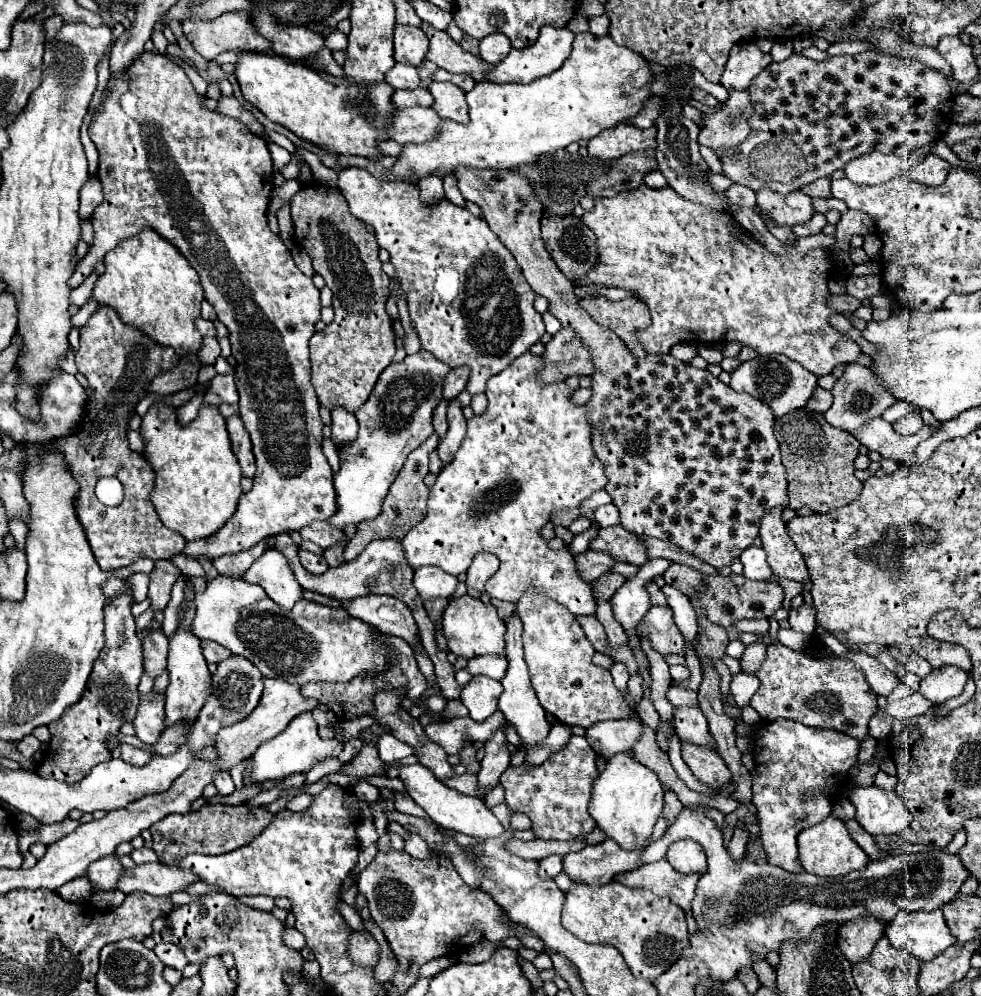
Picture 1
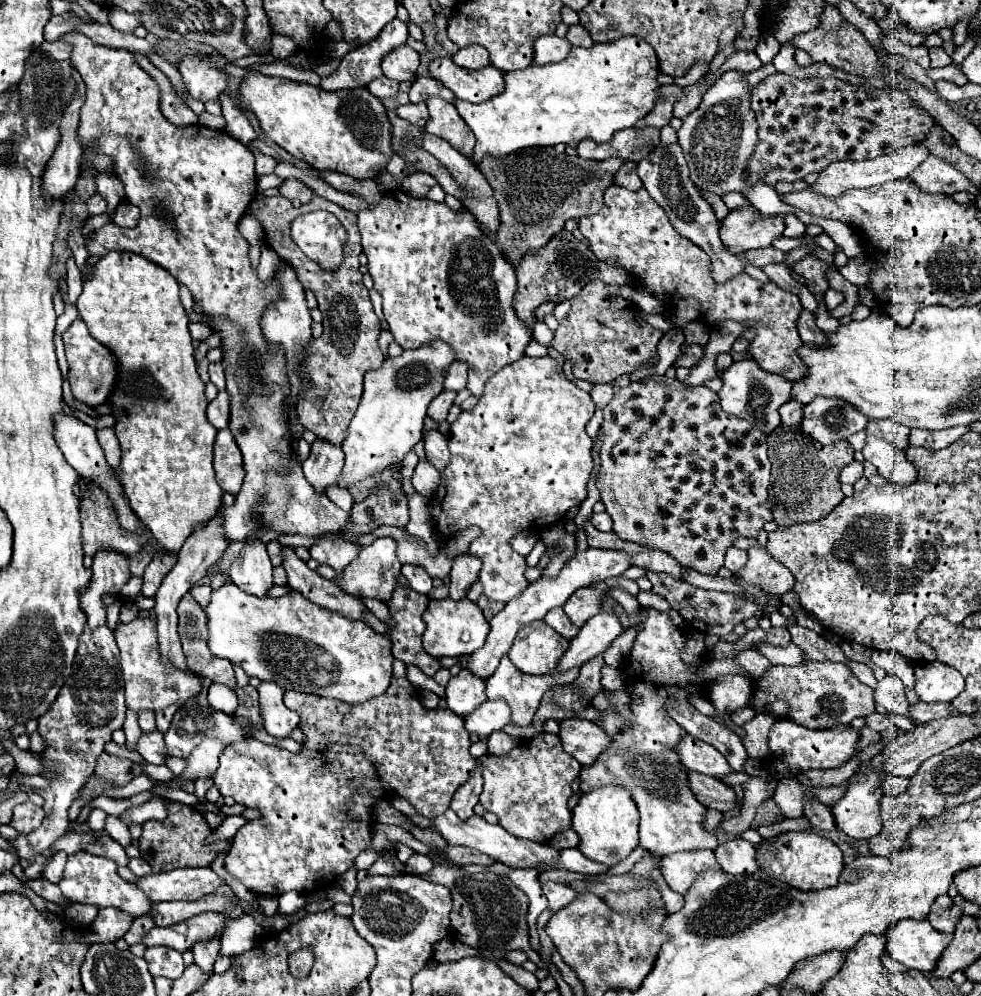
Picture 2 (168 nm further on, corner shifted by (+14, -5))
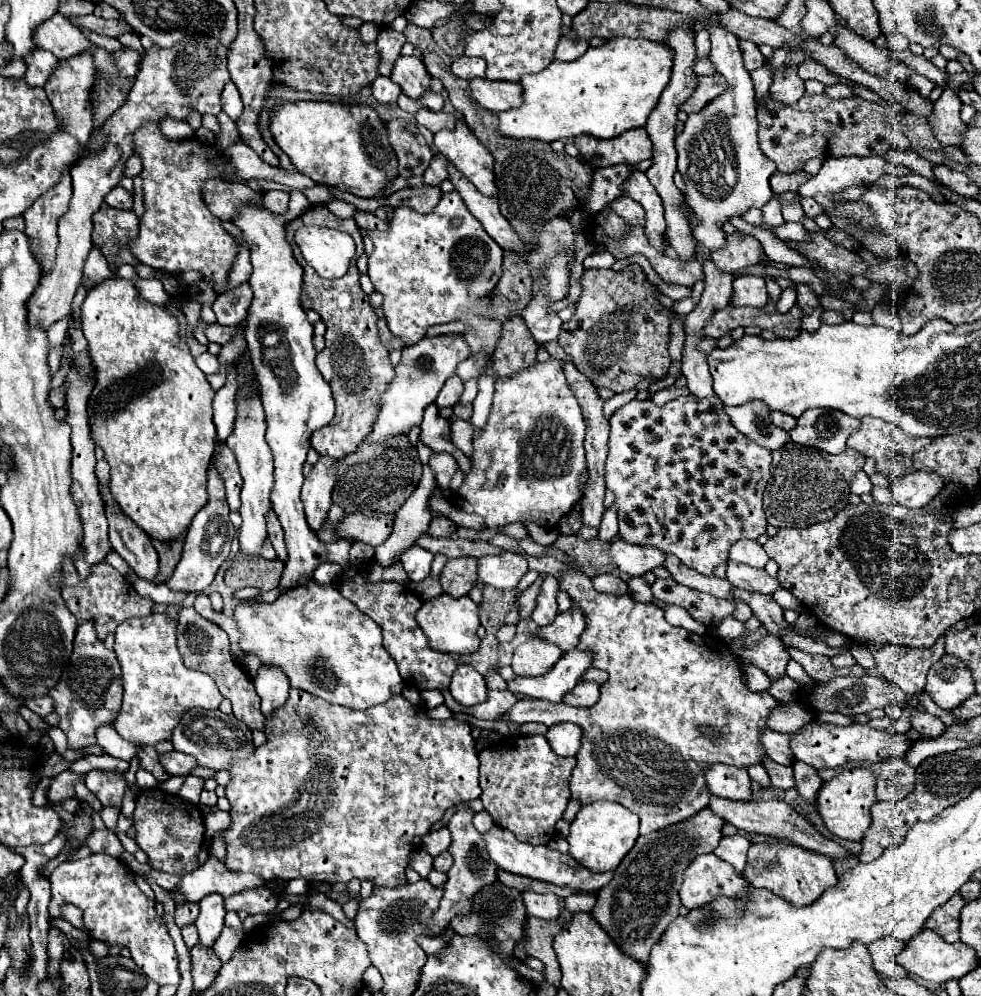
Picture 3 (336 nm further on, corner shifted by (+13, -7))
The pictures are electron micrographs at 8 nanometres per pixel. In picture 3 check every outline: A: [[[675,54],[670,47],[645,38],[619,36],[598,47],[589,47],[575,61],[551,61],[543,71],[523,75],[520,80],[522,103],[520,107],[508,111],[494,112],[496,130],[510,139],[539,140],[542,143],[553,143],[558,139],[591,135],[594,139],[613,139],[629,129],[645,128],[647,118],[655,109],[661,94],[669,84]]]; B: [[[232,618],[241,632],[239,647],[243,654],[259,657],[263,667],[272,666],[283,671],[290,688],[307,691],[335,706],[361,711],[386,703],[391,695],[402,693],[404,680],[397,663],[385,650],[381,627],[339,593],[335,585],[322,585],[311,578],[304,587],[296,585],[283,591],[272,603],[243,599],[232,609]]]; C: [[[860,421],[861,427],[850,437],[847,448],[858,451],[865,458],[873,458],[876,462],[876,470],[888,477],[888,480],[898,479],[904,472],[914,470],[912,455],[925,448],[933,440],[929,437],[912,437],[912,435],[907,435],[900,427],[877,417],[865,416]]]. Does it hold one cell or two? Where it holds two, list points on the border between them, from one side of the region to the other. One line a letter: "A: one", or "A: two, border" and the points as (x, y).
A: one
B: one
C: one

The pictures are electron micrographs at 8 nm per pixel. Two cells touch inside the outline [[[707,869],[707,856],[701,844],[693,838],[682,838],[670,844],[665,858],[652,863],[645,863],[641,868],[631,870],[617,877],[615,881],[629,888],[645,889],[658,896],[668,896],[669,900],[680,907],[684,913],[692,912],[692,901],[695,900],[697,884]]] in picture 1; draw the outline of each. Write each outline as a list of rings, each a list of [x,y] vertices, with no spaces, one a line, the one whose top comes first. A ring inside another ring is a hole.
[[[682,838],[670,844],[665,860],[680,874],[706,873],[707,856],[693,838]]]
[[[662,858],[622,874],[615,881],[629,888],[645,889],[655,892],[658,896],[668,896],[671,902],[680,907],[684,913],[688,913],[692,912],[692,901],[695,900],[701,875],[701,873],[680,874]]]

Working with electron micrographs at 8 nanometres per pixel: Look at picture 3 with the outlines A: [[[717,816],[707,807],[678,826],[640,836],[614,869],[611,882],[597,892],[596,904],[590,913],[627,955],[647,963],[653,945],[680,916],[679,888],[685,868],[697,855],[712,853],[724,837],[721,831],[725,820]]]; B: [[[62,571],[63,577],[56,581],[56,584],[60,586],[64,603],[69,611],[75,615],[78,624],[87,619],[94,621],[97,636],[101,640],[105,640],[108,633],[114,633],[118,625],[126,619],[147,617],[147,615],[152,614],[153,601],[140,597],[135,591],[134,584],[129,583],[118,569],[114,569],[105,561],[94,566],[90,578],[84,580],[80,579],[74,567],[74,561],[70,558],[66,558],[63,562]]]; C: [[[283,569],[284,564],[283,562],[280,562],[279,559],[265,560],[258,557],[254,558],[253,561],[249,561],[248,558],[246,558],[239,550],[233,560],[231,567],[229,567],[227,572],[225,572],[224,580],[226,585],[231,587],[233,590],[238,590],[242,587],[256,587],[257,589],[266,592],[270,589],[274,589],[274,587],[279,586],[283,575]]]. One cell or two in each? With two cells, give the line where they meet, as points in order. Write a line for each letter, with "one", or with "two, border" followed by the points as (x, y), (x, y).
A: one
B: one
C: one

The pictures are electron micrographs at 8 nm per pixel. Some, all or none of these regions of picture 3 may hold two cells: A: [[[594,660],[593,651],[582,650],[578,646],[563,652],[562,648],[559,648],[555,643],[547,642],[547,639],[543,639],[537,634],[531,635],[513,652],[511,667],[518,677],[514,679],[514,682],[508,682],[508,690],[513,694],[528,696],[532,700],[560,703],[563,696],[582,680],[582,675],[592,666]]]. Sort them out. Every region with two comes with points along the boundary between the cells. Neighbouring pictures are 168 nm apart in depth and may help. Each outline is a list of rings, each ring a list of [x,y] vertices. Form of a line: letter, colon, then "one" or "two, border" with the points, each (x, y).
A: two, border (564, 652), (542, 674), (518, 676)

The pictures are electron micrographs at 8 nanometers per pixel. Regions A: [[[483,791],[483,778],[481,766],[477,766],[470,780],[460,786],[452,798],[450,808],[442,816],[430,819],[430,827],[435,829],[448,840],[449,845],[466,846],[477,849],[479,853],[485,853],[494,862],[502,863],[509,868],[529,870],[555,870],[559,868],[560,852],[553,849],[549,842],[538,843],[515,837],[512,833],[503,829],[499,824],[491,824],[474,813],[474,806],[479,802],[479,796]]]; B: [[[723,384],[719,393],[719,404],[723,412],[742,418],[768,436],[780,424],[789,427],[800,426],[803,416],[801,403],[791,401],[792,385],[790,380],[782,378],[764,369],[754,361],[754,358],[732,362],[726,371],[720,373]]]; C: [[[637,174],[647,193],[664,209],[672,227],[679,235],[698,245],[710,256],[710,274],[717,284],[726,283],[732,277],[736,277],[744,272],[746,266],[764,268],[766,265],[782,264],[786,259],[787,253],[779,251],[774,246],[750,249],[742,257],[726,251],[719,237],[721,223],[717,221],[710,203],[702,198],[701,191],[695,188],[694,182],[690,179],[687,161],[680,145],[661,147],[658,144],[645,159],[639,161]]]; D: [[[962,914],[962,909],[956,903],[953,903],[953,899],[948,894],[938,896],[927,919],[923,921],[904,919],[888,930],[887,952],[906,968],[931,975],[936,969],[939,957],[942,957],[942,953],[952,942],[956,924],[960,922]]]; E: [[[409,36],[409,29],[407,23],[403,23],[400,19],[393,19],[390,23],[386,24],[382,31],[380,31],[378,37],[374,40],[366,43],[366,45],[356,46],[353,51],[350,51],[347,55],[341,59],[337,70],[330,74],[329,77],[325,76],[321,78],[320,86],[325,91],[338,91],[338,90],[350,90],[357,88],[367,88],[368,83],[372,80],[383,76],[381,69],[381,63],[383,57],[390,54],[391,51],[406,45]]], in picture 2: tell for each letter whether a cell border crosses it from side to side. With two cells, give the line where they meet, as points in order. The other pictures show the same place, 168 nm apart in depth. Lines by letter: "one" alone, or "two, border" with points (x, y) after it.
A: two, border (449, 808), (464, 821), (472, 814), (474, 815)
B: two, border (790, 400), (787, 400), (778, 408), (781, 423)
C: one
D: two, border (926, 920), (940, 932), (952, 935)
E: one

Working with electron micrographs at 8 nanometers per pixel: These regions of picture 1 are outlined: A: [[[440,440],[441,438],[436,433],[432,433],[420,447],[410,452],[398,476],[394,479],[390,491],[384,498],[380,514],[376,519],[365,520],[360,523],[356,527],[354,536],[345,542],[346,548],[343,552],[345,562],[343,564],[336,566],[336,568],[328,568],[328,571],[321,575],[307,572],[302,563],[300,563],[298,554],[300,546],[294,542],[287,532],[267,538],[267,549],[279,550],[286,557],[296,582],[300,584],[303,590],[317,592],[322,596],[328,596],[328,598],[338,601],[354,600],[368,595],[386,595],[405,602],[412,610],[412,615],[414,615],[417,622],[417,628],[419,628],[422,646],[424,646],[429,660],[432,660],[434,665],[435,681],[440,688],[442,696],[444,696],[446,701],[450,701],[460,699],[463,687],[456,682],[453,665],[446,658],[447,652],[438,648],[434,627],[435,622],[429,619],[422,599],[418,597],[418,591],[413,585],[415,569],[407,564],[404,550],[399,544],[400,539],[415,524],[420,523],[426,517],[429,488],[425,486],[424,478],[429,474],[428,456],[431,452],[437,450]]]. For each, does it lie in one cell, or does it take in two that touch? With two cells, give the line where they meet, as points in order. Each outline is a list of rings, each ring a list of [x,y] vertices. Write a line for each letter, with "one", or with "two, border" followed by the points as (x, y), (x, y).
A: two, border (398, 541), (392, 538), (376, 538), (357, 556), (345, 562)

